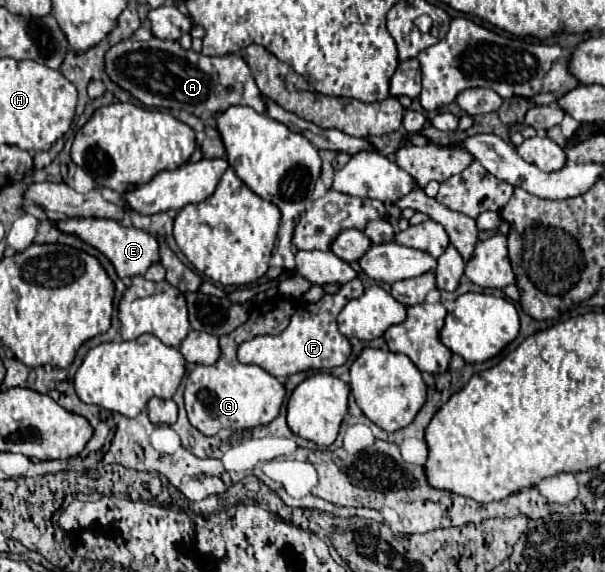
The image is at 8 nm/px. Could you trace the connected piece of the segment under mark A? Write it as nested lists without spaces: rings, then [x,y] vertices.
[[[152,37],[150,41],[124,39],[104,53],[106,75],[124,91],[134,95],[146,107],[180,109],[200,119],[212,119],[232,105],[248,105],[258,113],[266,113],[266,103],[254,83],[246,61],[236,55],[206,57],[192,49],[182,49],[178,41]]]

